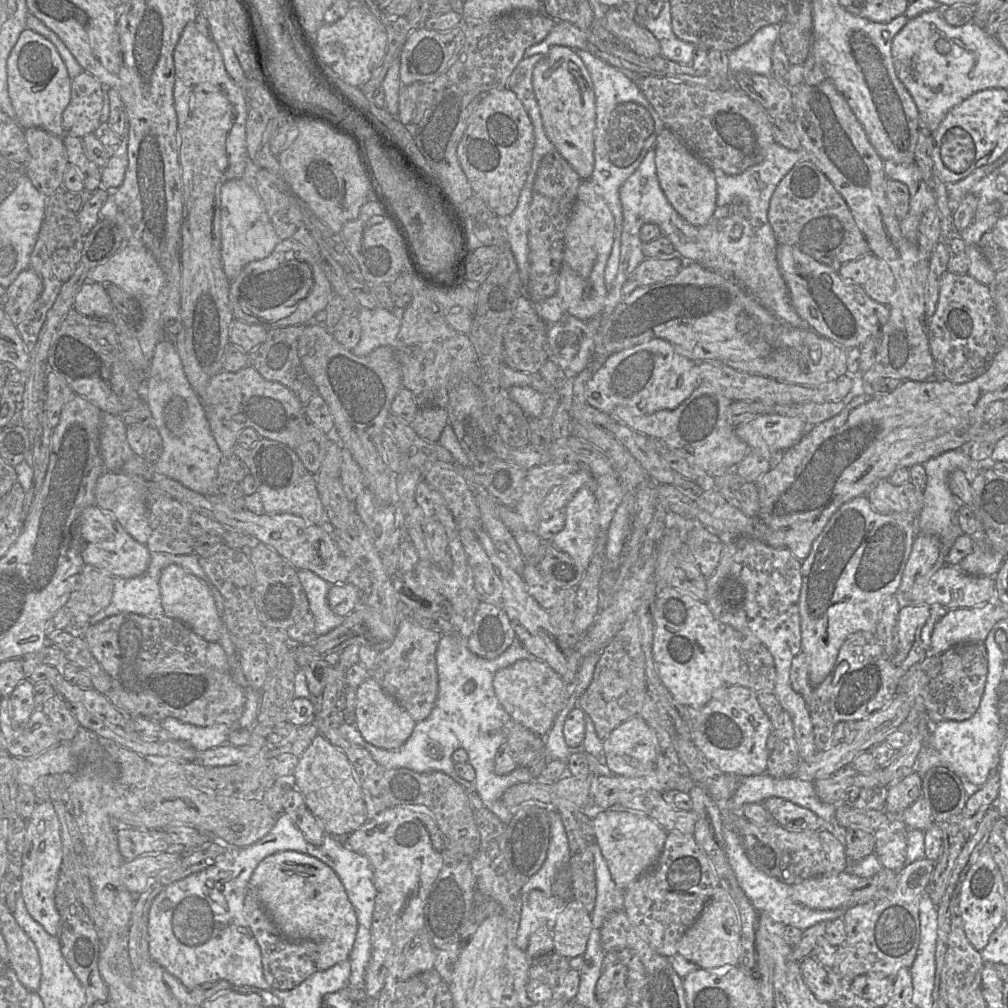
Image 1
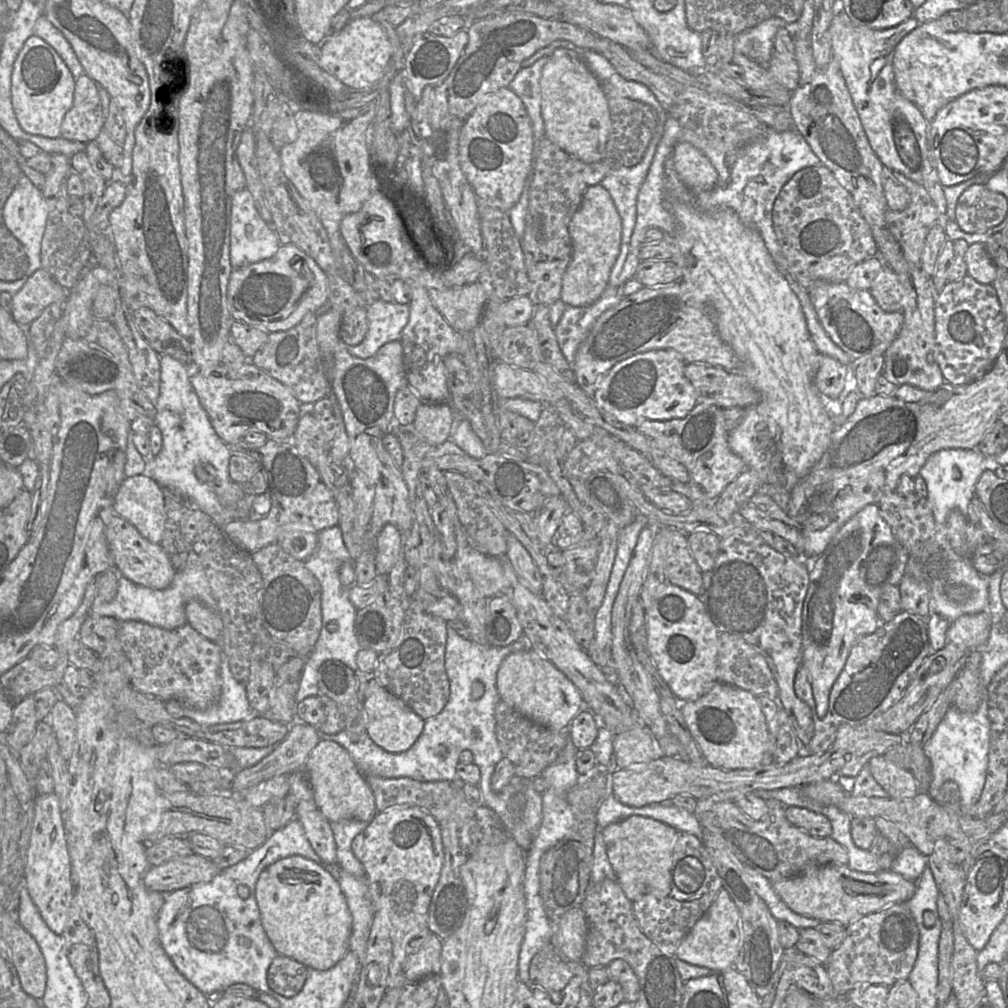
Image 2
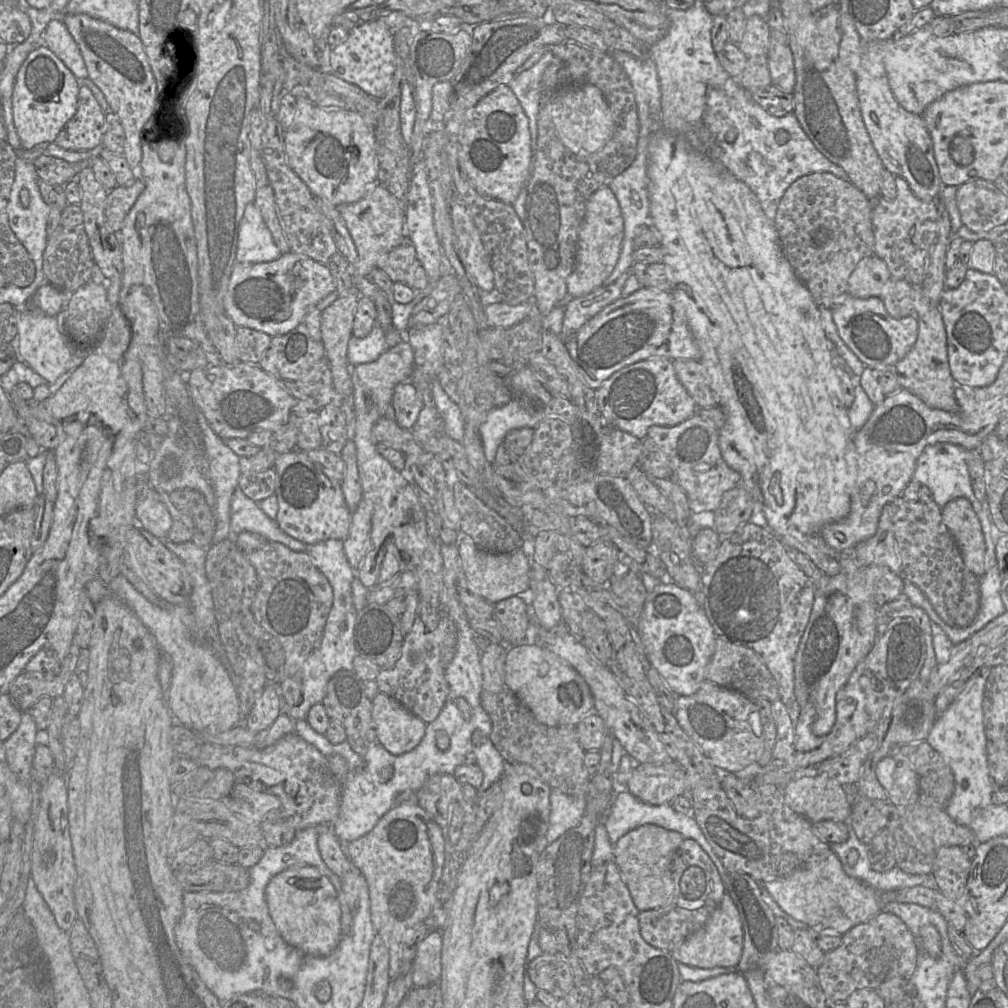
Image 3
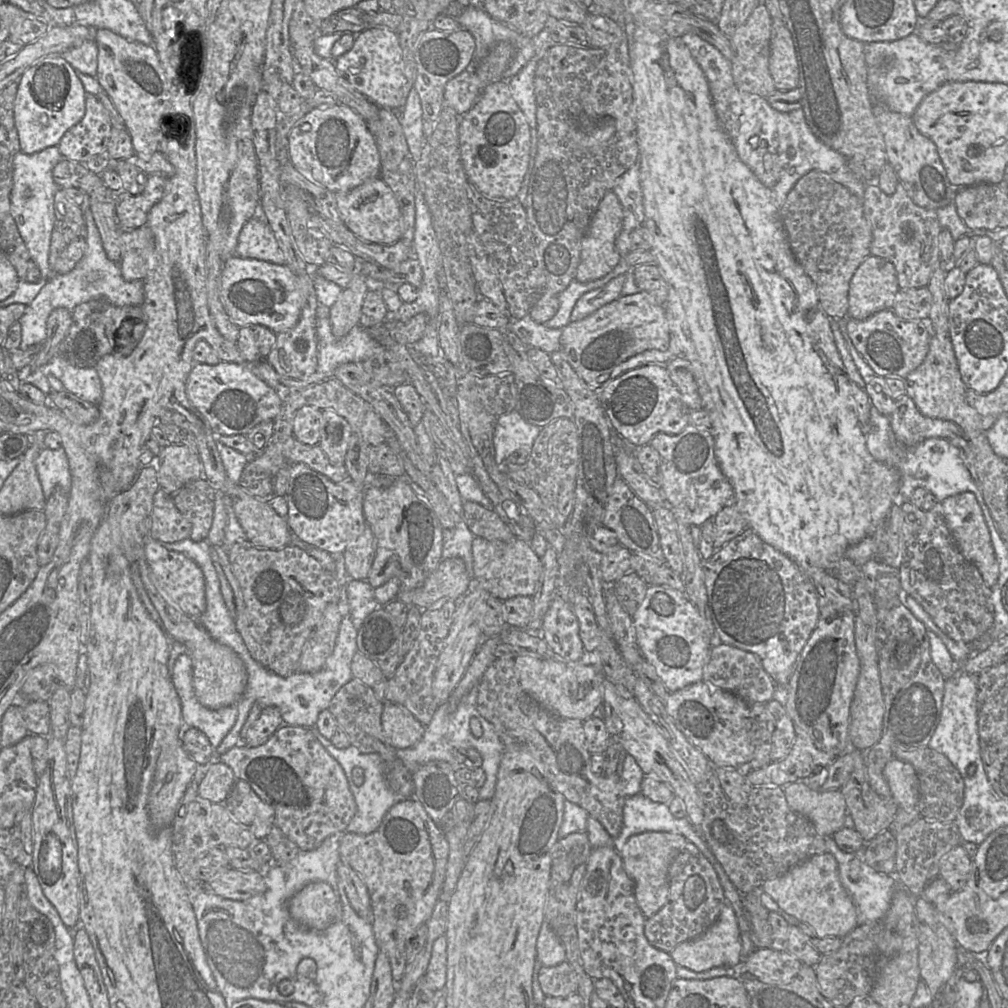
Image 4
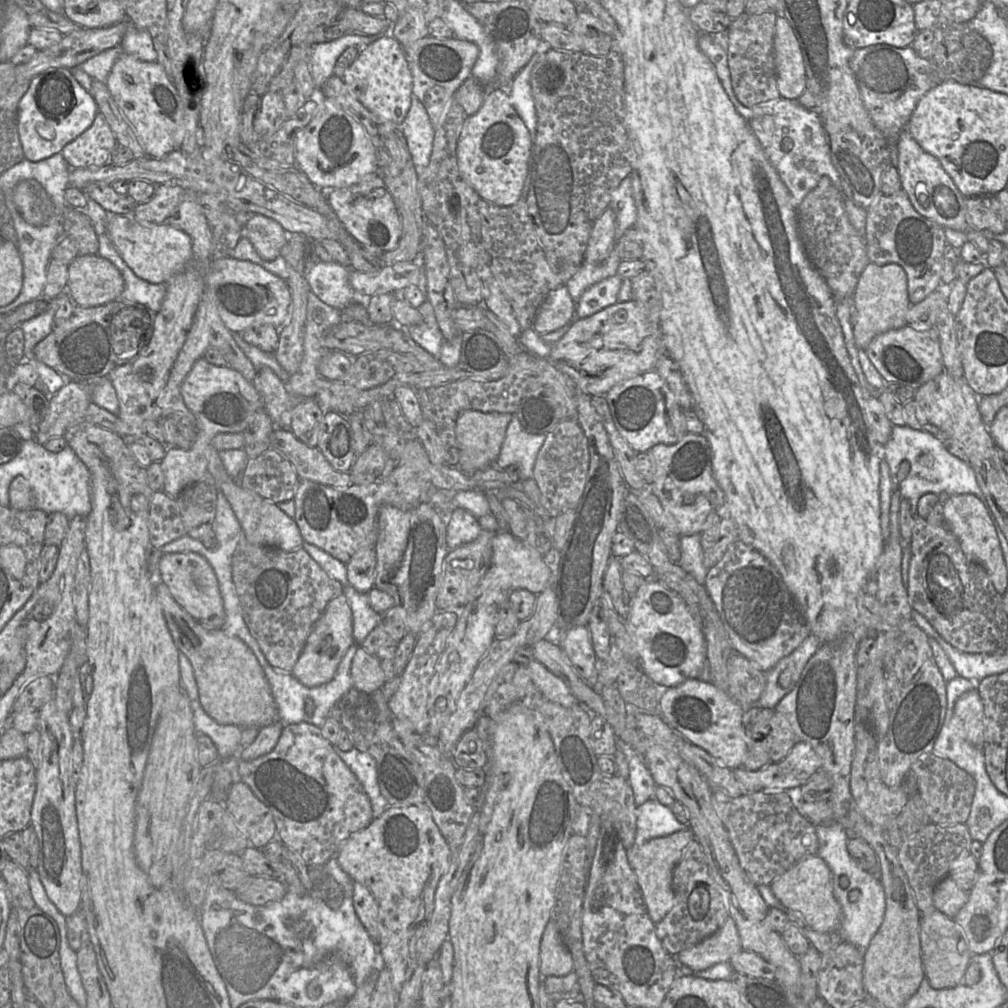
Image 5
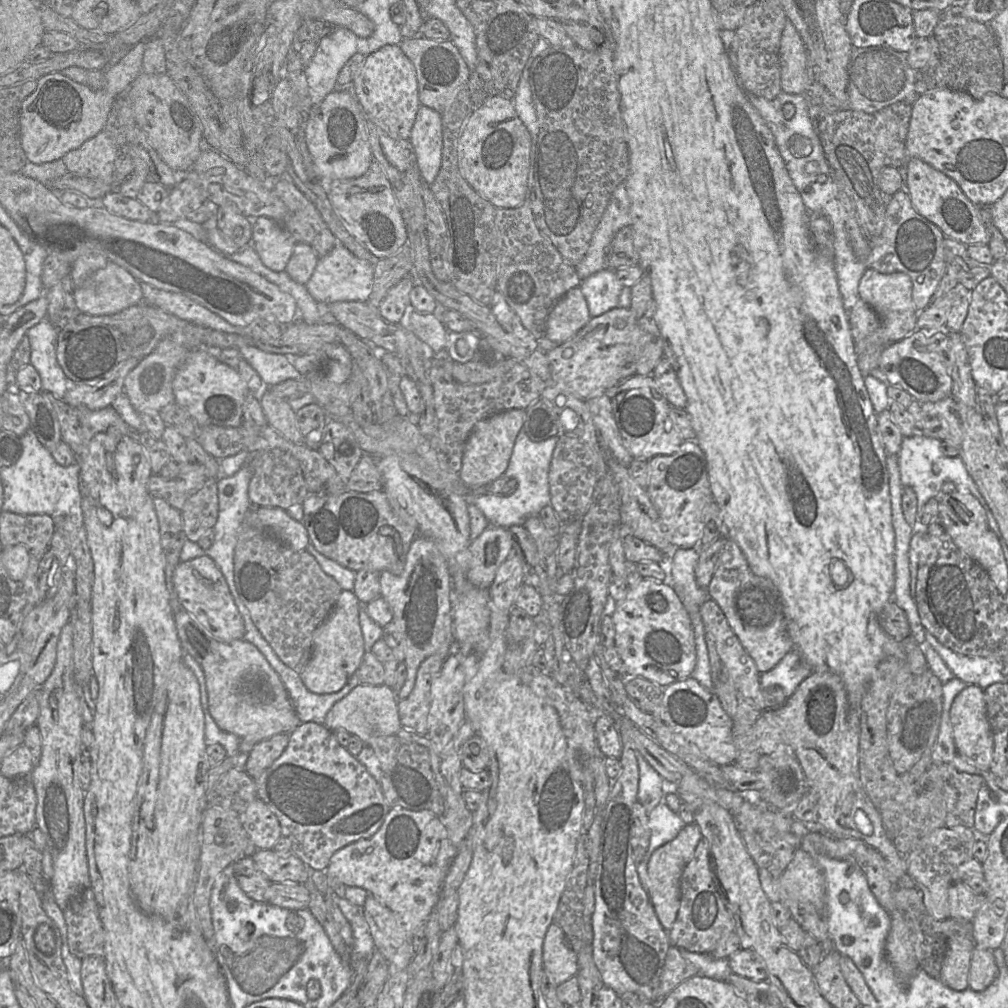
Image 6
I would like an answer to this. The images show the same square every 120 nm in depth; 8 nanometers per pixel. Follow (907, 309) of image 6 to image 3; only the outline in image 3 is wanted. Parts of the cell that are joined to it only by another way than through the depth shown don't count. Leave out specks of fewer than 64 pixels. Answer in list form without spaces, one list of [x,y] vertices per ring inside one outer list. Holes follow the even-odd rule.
[[[872,255],[863,260],[851,273],[847,293],[855,298],[880,297],[890,278],[886,263]]]

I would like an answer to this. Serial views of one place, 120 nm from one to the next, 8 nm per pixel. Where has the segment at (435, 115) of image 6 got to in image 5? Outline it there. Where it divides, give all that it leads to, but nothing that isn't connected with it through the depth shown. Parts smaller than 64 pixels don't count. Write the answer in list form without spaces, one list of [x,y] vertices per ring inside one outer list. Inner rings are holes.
[[[412,94],[411,106],[399,125],[411,154],[416,173],[419,176],[428,166],[435,136],[429,115],[421,101]]]

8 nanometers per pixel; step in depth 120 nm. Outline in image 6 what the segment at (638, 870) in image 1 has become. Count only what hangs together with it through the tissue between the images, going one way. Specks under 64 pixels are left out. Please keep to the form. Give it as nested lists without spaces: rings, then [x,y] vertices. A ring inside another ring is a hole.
[[[692,823],[684,826],[677,837],[657,848],[647,864],[648,896],[654,911],[667,932],[672,927],[680,906],[680,878],[685,866],[693,858],[695,849],[703,836],[699,826]]]

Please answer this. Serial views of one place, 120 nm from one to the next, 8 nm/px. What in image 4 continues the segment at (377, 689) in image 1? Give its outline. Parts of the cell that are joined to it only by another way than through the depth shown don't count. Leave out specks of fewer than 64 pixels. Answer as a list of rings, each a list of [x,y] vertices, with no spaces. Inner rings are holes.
[[[383,702],[381,723],[385,737],[396,750],[415,745],[425,730],[405,707],[390,702]]]

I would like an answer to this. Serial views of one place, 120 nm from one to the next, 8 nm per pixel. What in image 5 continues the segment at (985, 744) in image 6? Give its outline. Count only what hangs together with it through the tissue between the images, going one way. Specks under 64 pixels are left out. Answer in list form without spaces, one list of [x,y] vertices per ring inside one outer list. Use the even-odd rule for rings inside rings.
[[[977,689],[961,695],[954,705],[954,714],[960,721],[961,734],[972,745],[982,748],[984,744],[984,706]]]

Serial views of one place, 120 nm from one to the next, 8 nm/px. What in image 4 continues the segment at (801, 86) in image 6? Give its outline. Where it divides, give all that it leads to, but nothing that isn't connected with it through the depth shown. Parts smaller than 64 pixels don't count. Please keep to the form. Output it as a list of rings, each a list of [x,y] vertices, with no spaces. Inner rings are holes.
[[[772,20],[769,71],[778,91],[787,92],[799,86],[799,69],[792,37],[780,20]]]

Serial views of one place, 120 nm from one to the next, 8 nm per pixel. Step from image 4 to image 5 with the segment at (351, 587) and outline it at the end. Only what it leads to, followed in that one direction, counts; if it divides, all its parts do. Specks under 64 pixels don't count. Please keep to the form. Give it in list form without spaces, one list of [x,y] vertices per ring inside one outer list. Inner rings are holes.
[[[348,584],[344,586],[343,594],[346,596],[352,612],[355,643],[361,646],[368,634],[382,622],[382,615],[371,608],[368,593],[358,592]]]

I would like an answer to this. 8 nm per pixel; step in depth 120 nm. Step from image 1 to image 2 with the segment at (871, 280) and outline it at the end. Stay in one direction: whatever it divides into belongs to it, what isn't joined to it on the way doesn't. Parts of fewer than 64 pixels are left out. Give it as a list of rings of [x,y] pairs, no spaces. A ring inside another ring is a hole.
[[[883,266],[872,282],[869,292],[884,311],[902,312],[904,287],[897,274],[889,266]]]

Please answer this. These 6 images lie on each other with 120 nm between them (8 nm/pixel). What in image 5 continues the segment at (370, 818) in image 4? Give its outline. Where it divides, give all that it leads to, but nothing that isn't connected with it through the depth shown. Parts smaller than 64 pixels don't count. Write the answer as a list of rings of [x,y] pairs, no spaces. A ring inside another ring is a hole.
[[[336,745],[334,749],[362,785],[370,800],[373,818],[378,818],[388,808],[388,803],[379,789],[376,761],[368,753],[363,753],[355,747],[346,752]]]

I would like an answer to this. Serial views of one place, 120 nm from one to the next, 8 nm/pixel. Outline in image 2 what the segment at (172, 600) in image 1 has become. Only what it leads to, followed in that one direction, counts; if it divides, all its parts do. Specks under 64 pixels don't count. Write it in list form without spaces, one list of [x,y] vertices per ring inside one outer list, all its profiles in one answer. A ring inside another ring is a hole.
[[[191,600],[185,606],[187,623],[209,641],[221,638],[221,619],[198,600]]]

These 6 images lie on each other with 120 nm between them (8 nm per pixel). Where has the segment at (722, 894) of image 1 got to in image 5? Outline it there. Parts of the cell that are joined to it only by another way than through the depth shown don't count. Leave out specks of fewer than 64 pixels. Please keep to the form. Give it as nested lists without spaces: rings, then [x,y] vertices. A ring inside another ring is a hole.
[[[729,916],[712,936],[679,952],[675,959],[693,971],[702,971],[730,959],[742,950],[735,921]]]

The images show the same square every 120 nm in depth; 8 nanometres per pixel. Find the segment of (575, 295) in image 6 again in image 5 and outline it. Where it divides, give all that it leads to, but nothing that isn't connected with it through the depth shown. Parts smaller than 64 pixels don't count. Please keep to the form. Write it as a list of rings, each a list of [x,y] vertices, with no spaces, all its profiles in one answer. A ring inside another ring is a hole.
[[[562,285],[546,296],[536,313],[533,328],[538,334],[558,330],[576,319],[575,309],[567,287]]]

